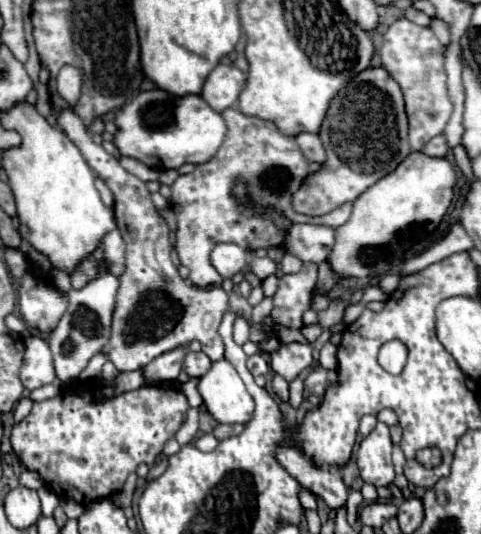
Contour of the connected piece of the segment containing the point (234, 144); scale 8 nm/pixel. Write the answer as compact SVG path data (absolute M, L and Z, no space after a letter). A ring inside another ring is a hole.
M236 108L224 110L222 118L226 120L228 132L218 154L208 162L198 164L194 172L178 176L178 180L172 184L172 208L178 218L176 234L182 236L176 238L174 248L178 252L180 262L190 268L190 280L196 286L222 282L222 276L210 264L210 252L220 242L232 242L248 250L272 248L282 244L282 234L270 220L252 218L240 208L234 208L234 200L230 198L230 180L234 178L246 178L254 188L252 192L256 202L276 206L276 210L284 212L292 222L312 222L338 228L352 214L352 204L342 204L342 208L336 208L320 218L296 214L292 210L290 196L300 184L300 180L306 178L310 172L304 154L300 154L300 146L296 146L296 140L292 136L280 134L276 124L260 120L256 116L246 116ZM264 184L266 188L262 188Z

